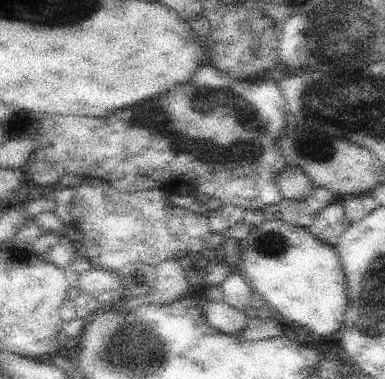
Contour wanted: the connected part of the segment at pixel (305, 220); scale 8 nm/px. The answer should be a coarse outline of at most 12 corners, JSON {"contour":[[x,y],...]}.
{"contour":[[315,186],[304,200],[278,203],[277,216],[308,229],[336,199]]}

